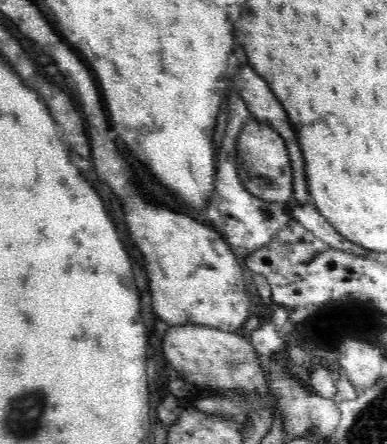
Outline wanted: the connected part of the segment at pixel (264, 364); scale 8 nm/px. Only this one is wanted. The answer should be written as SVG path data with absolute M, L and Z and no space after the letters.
M271 299L270 301L263 302L271 305L270 310L274 311L272 319L264 321L262 325L259 325L258 329L253 330L247 337L259 357L262 370L266 374L269 374L272 371L271 356L281 352L284 346L284 342L280 336L280 328L286 323L286 319L288 319L289 309L284 307L284 305L274 303Z

